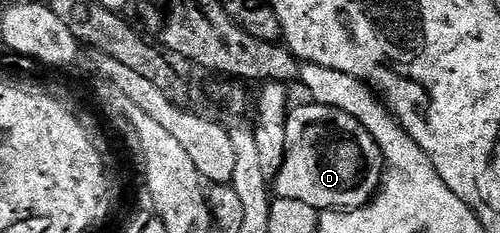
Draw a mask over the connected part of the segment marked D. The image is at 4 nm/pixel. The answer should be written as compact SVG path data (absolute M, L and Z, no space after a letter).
M306 103L307 105L299 105L290 110L287 114L287 126L285 127L285 155L283 162L279 168L279 173L273 179L273 193L275 197L281 199L297 199L300 203L309 203L309 207L320 211L346 211L348 209L360 209L362 205L369 204L375 194L379 191L379 186L383 184L383 175L385 172L385 162L383 160L383 152L377 147L377 143L373 139L373 135L369 135L369 131L365 131L365 127L361 127L361 123L357 123L357 119L353 119L345 111L334 109L328 105L316 105L314 103Z

